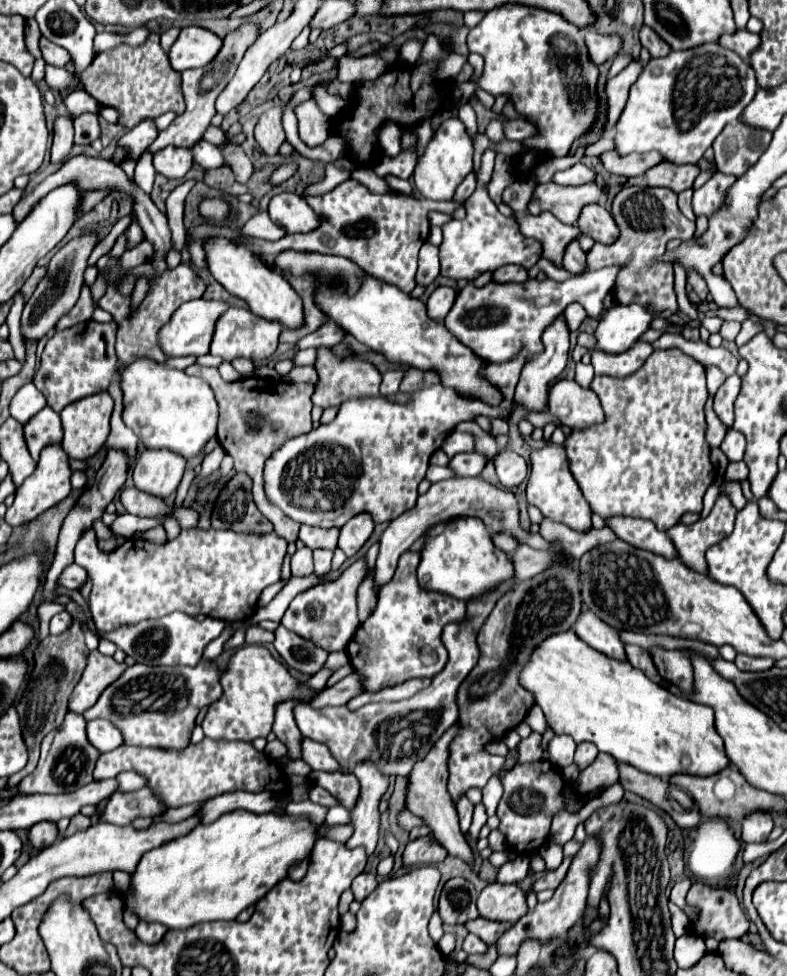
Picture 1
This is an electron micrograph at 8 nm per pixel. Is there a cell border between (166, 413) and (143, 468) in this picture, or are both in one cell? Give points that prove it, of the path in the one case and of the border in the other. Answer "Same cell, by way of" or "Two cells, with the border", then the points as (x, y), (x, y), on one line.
Two cells, with the border (145, 448), (167, 449), (176, 452), (177, 454), (180, 454), (185, 460), (187, 460)

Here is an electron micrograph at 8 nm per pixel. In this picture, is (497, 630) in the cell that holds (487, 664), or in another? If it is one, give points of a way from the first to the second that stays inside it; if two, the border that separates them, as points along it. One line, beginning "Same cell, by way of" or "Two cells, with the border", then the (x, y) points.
Same cell, by way of (501, 651)

